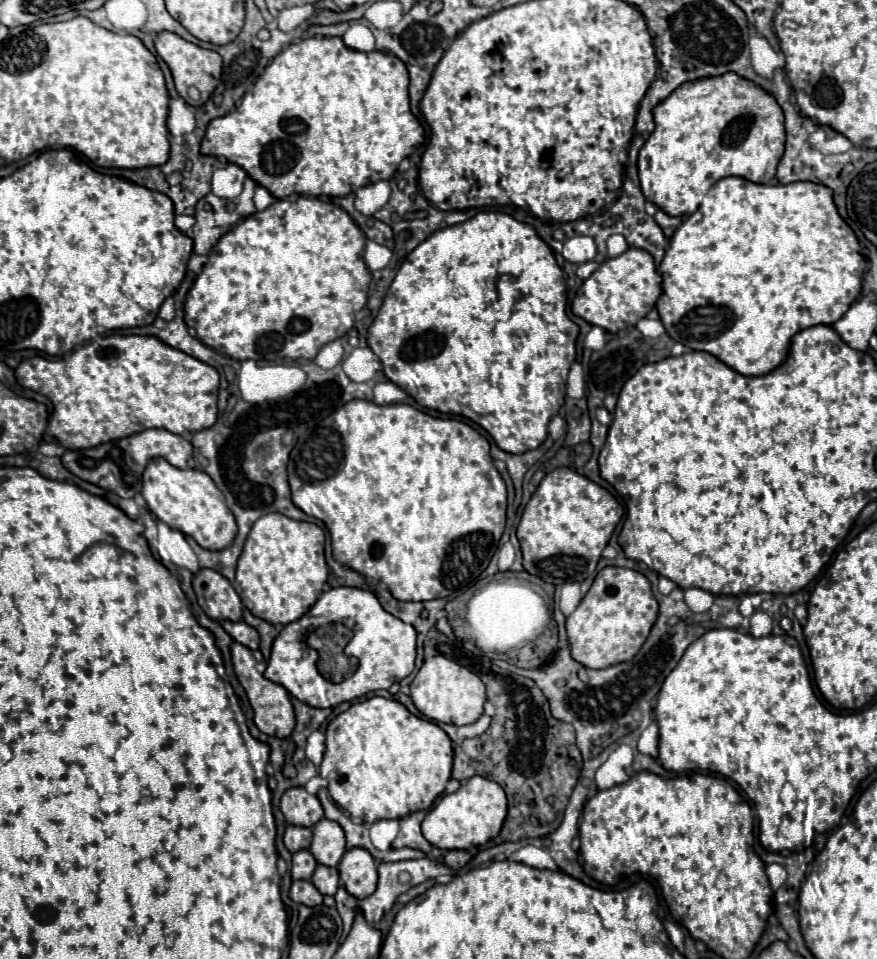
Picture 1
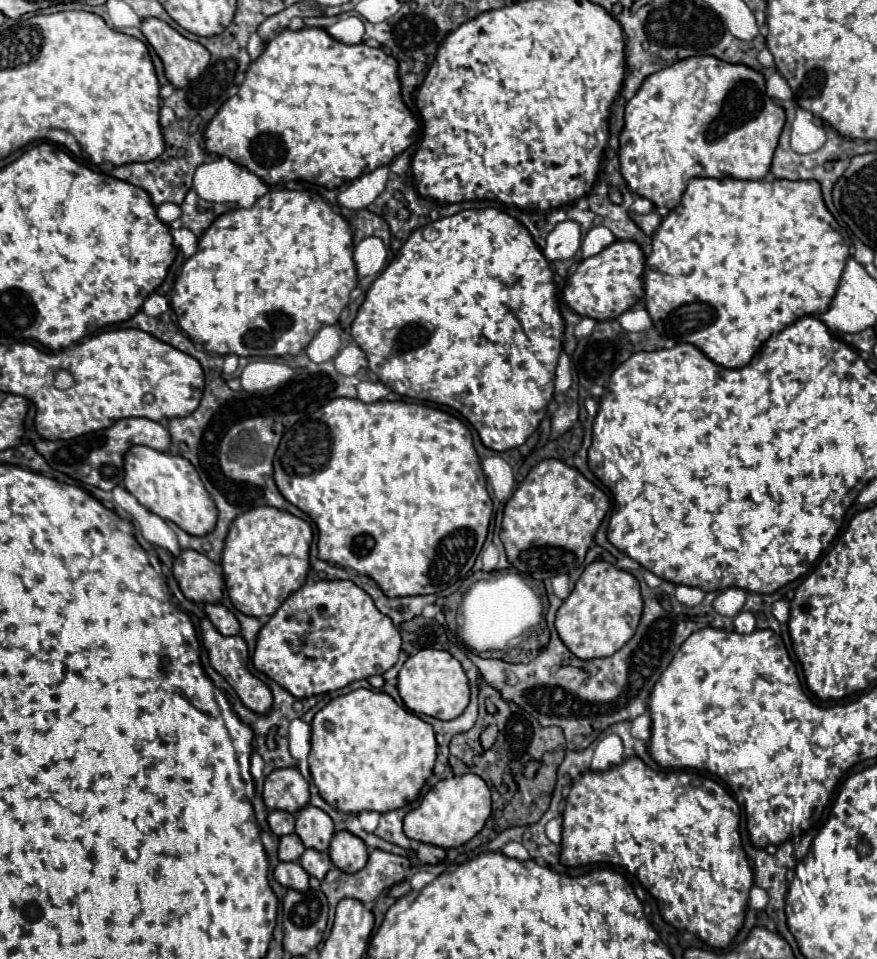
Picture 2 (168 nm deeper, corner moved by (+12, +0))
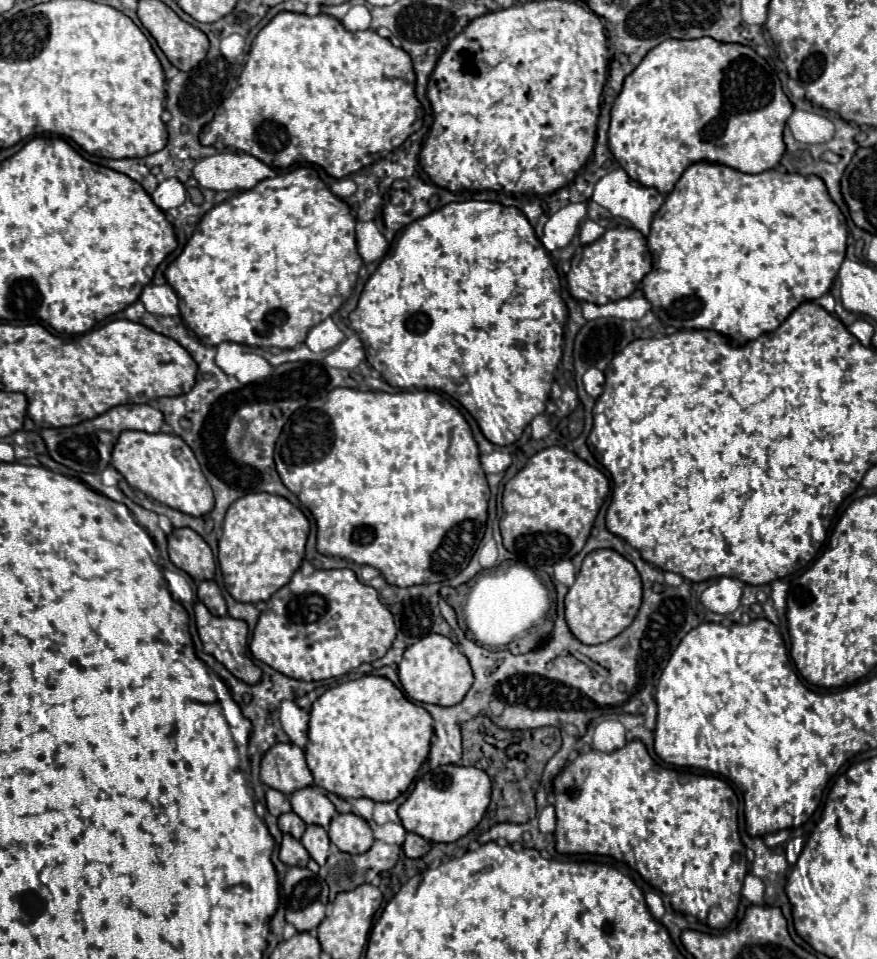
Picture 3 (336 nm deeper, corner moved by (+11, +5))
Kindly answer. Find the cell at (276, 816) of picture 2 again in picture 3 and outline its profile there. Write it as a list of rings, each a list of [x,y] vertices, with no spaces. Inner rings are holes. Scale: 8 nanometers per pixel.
[[[267,790],[267,810],[279,818],[281,814],[287,814],[291,812],[291,804],[289,804],[289,798],[283,794],[283,792],[277,792],[277,790]]]

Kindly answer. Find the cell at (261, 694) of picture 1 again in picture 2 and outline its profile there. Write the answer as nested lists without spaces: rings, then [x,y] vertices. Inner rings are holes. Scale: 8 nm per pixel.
[[[206,617],[200,621],[200,629],[202,629],[202,643],[204,643],[206,651],[208,651],[210,665],[234,687],[234,691],[238,693],[238,697],[242,699],[242,703],[248,709],[252,709],[256,713],[268,713],[270,705],[272,705],[272,693],[266,687],[266,683],[260,681],[256,675],[252,675],[252,671],[248,669],[248,665],[246,665],[246,661],[248,661],[248,647],[246,647],[244,637],[240,637],[240,635],[222,637],[222,633],[218,633],[214,629],[214,625]]]

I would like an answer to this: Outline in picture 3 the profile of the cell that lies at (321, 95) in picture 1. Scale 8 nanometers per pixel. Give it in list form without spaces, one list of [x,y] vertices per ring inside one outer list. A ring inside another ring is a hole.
[[[281,12],[255,36],[255,40],[251,44],[251,52],[249,52],[247,62],[243,66],[243,72],[239,76],[239,86],[223,100],[221,108],[215,112],[215,118],[201,130],[199,140],[201,140],[203,146],[223,144],[227,148],[235,148],[239,152],[251,154],[251,156],[255,156],[257,160],[261,160],[263,164],[267,164],[271,168],[289,168],[293,164],[309,162],[309,164],[321,166],[333,178],[345,178],[345,176],[351,176],[351,174],[371,166],[379,158],[383,158],[389,152],[393,152],[395,148],[399,148],[415,132],[417,112],[423,112],[423,106],[415,98],[415,72],[413,72],[411,58],[407,56],[407,52],[403,52],[403,48],[395,48],[387,38],[381,38],[373,30],[347,32],[337,18],[327,16],[327,14],[305,16],[305,14]]]

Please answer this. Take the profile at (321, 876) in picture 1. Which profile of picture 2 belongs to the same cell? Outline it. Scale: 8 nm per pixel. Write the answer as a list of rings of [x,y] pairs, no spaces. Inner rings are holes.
[[[306,849],[300,857],[300,865],[306,869],[308,875],[314,875],[322,879],[328,869],[330,869],[330,857],[328,851],[318,851],[318,849]]]

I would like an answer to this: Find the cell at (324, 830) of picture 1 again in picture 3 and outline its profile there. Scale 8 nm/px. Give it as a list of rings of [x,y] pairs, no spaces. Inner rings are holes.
[[[315,786],[293,792],[291,806],[293,806],[293,812],[305,824],[315,824],[323,828],[329,828],[331,818],[335,814],[335,806],[331,804],[331,800],[323,792],[319,792]]]

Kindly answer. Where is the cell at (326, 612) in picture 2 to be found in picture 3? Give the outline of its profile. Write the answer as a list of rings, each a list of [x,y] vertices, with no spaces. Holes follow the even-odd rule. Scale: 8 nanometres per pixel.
[[[315,570],[311,576],[295,572],[293,580],[283,586],[261,612],[253,632],[251,652],[257,660],[275,668],[277,672],[303,682],[317,682],[343,676],[347,670],[361,666],[363,662],[375,662],[387,654],[395,640],[397,628],[391,612],[379,600],[375,588],[361,584],[353,570]]]

